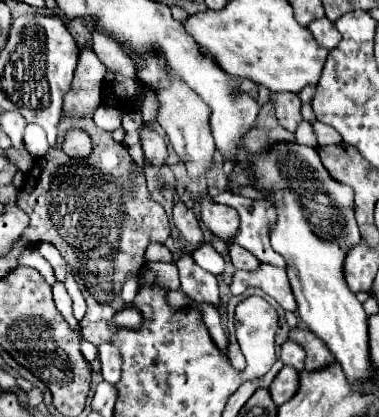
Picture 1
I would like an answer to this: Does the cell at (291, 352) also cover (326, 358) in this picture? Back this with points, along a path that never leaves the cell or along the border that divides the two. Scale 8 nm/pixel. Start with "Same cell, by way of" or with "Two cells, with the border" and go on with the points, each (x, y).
Two cells, with the border (289, 339), (294, 340), (294, 342), (300, 344), (300, 346), (302, 346), (302, 348), (304, 348), (304, 350), (306, 351), (305, 369)

